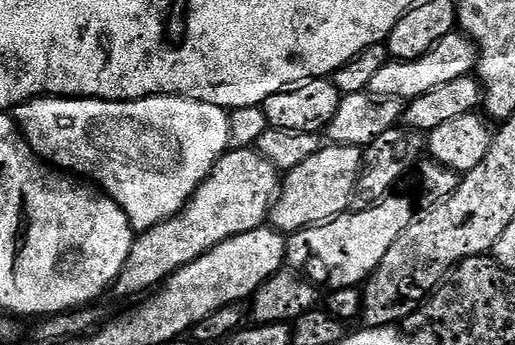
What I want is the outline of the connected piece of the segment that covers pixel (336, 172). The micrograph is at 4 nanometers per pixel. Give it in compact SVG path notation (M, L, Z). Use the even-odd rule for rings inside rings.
M329 143L321 146L318 154L310 154L306 162L294 166L294 170L283 173L280 191L272 202L271 227L281 234L291 234L343 216L352 203L363 157L363 151L354 146Z

